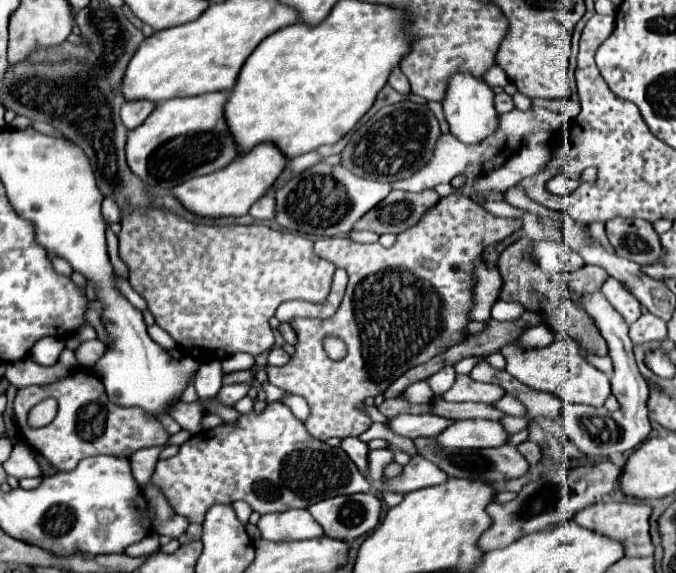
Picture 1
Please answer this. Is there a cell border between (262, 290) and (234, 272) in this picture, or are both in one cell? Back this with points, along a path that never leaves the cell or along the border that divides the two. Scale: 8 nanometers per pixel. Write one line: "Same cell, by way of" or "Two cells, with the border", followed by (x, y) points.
Same cell, by way of (266, 277), (266, 267)

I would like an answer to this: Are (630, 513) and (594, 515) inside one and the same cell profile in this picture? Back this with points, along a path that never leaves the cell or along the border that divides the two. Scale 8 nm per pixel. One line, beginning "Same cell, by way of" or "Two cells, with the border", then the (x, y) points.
Same cell, by way of (600, 520)

